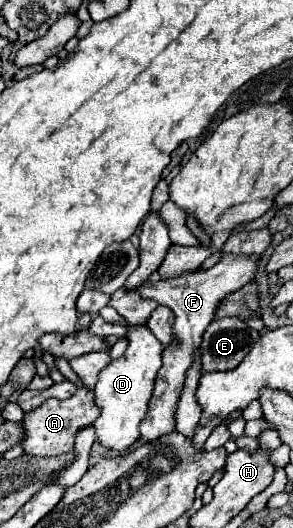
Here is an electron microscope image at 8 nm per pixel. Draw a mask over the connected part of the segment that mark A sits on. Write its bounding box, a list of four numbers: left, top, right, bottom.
[21,358,99,456]

